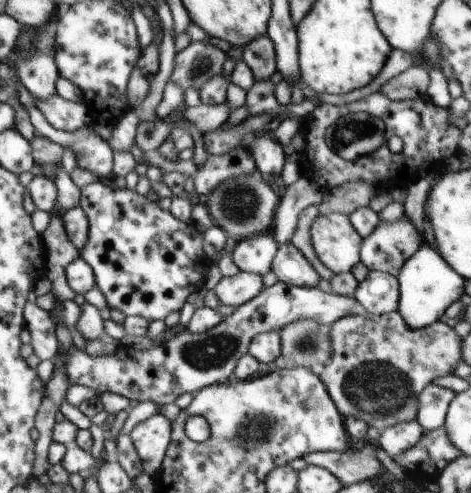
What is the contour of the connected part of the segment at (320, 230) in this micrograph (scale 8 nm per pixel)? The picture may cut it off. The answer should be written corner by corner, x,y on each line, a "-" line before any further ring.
348,214
318,215
310,227
316,256
334,274
351,272
360,263
363,238
352,226

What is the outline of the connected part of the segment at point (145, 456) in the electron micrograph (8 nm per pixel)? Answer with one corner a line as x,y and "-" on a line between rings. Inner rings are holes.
160,413
137,424
130,432
143,471
154,477
160,471
163,458
171,441
171,420

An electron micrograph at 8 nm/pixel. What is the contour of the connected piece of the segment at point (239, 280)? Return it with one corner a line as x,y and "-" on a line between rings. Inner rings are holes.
240,271
234,276
222,277
213,289
221,304
238,308
258,296
264,287
262,276

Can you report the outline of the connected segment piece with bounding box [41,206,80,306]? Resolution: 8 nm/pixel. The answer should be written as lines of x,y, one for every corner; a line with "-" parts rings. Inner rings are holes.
55,206
49,214
49,225
41,234
45,244
46,271
44,275
52,284
50,293
54,294
56,306
58,306
66,300
74,300
77,295
68,286
65,272
66,266
79,257
80,251
68,240
63,213
58,210
58,206

